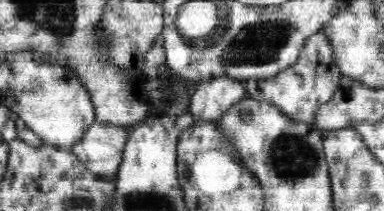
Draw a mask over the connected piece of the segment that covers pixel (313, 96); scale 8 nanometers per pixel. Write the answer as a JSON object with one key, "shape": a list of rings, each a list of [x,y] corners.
{"shape":[[[320,31],[306,40],[294,65],[274,77],[245,81],[245,87],[248,97],[279,107],[293,121],[316,127],[315,111],[335,95],[341,77],[340,70],[334,66],[332,60],[331,45],[327,43],[325,33]]]}

